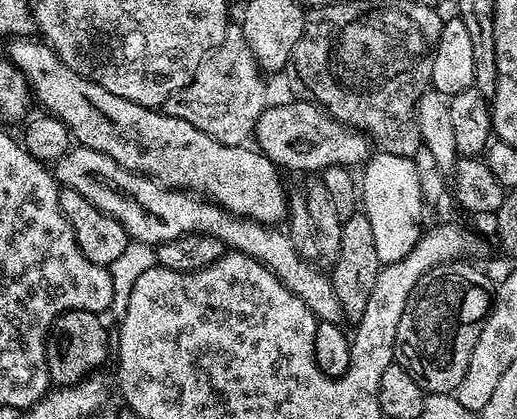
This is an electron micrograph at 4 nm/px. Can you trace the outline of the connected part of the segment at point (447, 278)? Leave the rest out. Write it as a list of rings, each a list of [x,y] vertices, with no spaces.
[[[465,260],[432,266],[419,284],[415,284],[407,300],[407,308],[403,308],[403,316],[399,316],[395,358],[400,365],[407,367],[425,391],[431,394],[453,394],[456,391],[459,380],[463,380],[463,375],[467,373],[467,364],[471,364],[471,352],[475,352],[475,340],[479,340],[481,326],[493,305],[493,296],[488,276],[468,266]]]

